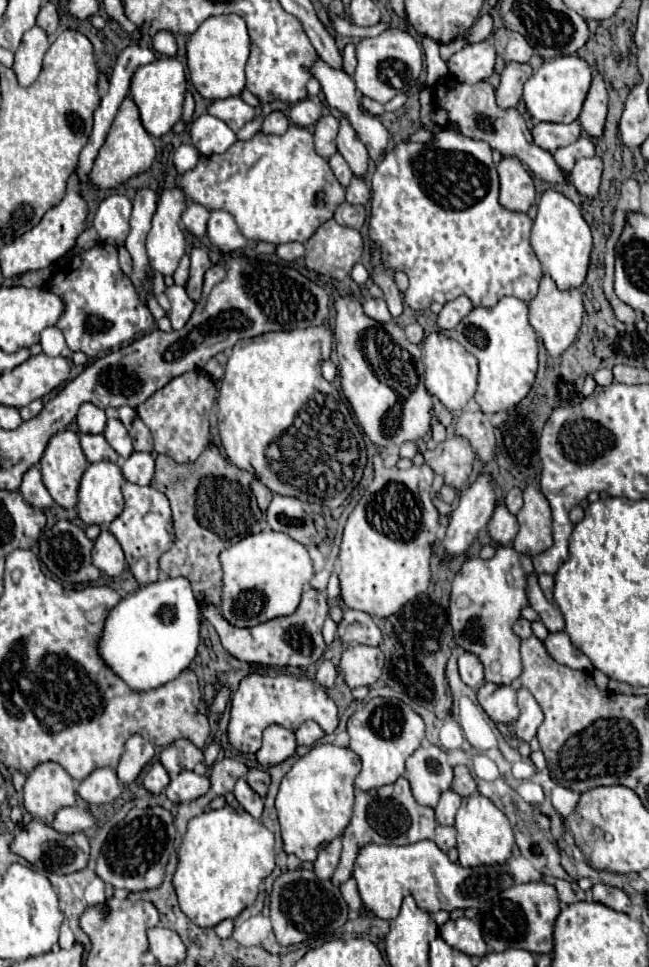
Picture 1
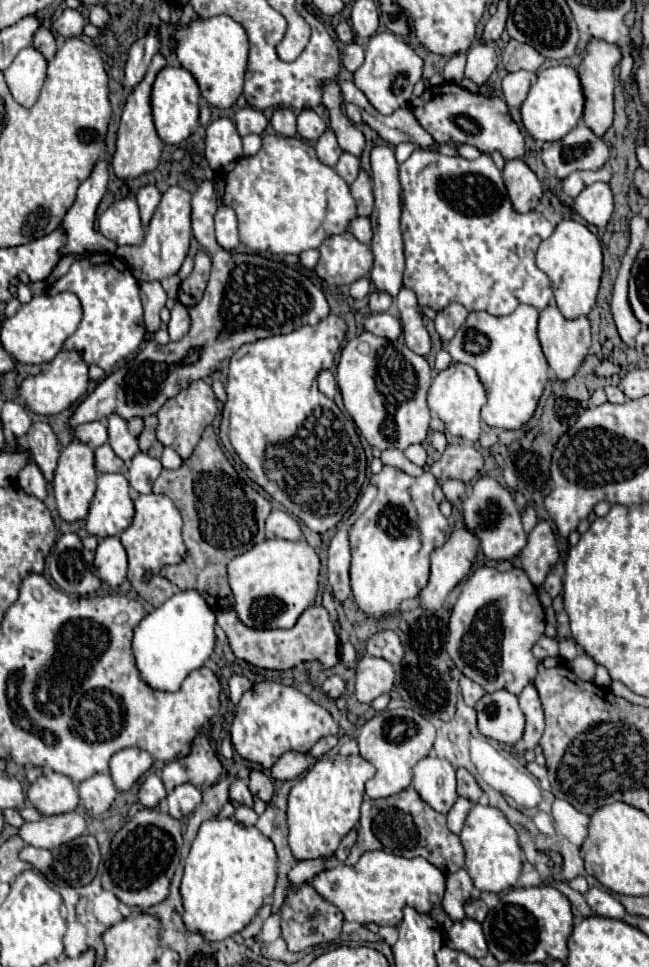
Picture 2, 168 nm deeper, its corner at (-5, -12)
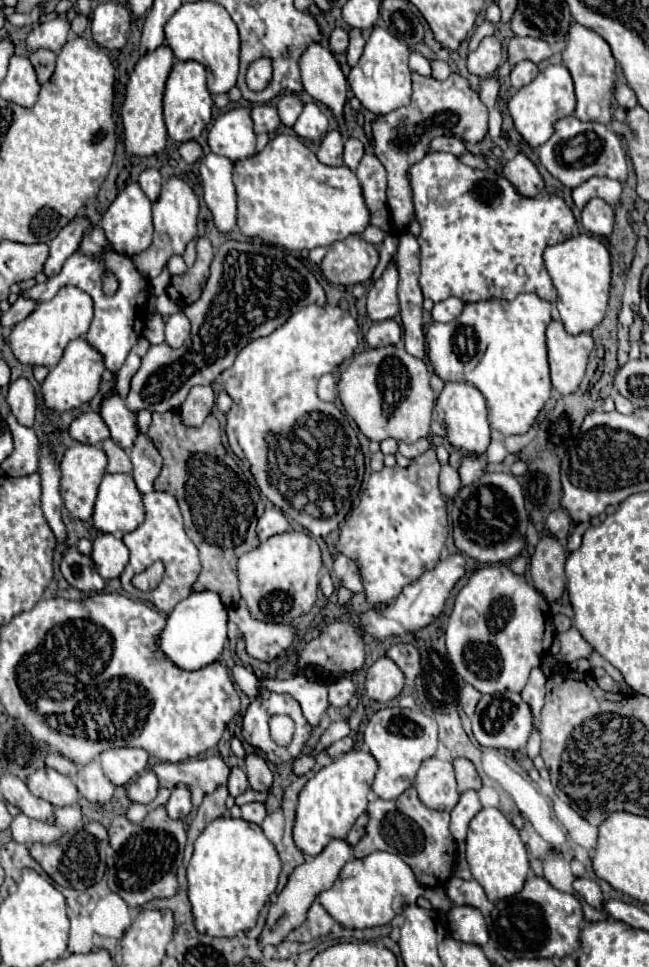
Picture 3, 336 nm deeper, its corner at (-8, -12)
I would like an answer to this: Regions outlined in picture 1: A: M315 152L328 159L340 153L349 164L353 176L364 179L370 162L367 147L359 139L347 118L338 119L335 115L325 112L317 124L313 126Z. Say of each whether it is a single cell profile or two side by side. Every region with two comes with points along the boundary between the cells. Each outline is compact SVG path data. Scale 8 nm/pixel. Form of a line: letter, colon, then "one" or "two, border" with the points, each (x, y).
A: two, border (340, 119), (335, 139), (338, 152)

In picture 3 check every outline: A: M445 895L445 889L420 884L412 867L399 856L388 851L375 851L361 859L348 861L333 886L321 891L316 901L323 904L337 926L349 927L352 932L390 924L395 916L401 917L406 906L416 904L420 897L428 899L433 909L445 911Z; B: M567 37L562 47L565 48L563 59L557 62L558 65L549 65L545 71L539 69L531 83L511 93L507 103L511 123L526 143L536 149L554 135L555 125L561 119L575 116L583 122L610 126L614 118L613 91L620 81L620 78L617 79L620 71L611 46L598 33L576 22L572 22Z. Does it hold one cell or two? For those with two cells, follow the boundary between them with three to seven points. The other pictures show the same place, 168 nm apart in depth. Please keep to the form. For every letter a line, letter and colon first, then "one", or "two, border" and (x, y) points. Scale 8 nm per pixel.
A: one
B: two, border (559, 62), (564, 65), (572, 79), (575, 96), (574, 115)

